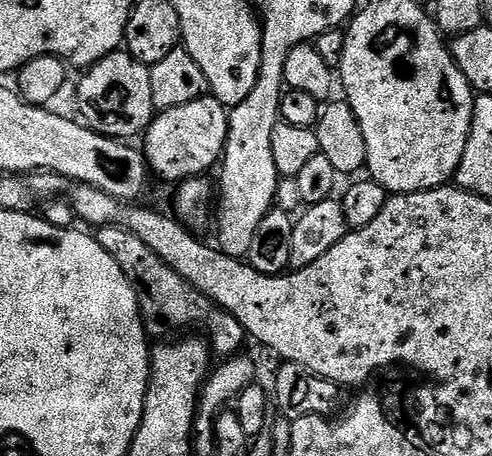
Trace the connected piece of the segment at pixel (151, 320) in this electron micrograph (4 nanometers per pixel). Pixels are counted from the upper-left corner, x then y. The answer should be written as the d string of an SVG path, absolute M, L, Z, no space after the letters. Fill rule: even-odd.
M108 224L105 228L96 229L95 238L99 246L103 246L103 250L107 250L107 254L111 254L115 262L119 262L119 270L123 270L123 274L131 282L137 295L141 322L150 337L169 338L174 334L184 333L189 330L184 328L201 324L205 320L205 328L209 331L207 343L214 357L228 358L238 355L244 349L241 347L247 341L247 333L241 323L231 313L216 307L213 301L200 292L187 290L185 280L179 278L179 274L175 274L175 270L171 270L171 266L167 266L167 262L163 262L159 254L147 250L147 245L140 238L135 238L135 234L117 224Z

